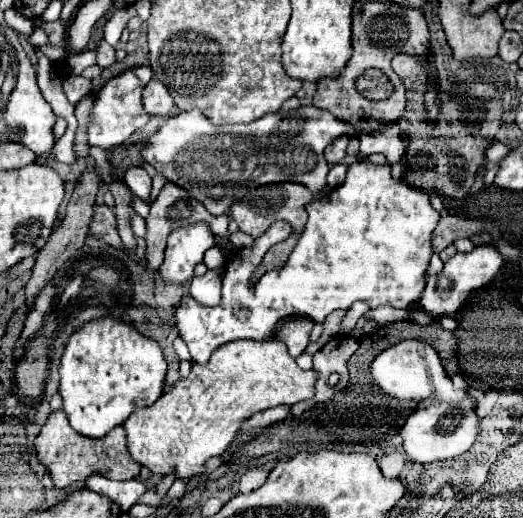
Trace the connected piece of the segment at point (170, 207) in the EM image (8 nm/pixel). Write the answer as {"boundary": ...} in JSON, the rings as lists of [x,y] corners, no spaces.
{"boundary":[[[168,182],[162,192],[158,194],[158,198],[152,202],[150,206],[150,214],[146,216],[146,268],[152,270],[152,272],[158,272],[160,264],[162,264],[162,256],[164,256],[164,248],[166,248],[166,236],[176,230],[176,228],[182,228],[182,226],[188,226],[188,224],[194,224],[194,222],[206,222],[214,234],[218,236],[230,236],[228,232],[228,224],[230,224],[230,218],[228,216],[210,216],[210,212],[206,212],[206,208],[196,202],[194,198],[188,196],[188,192],[184,192],[182,188],[176,188],[176,184]]]}

